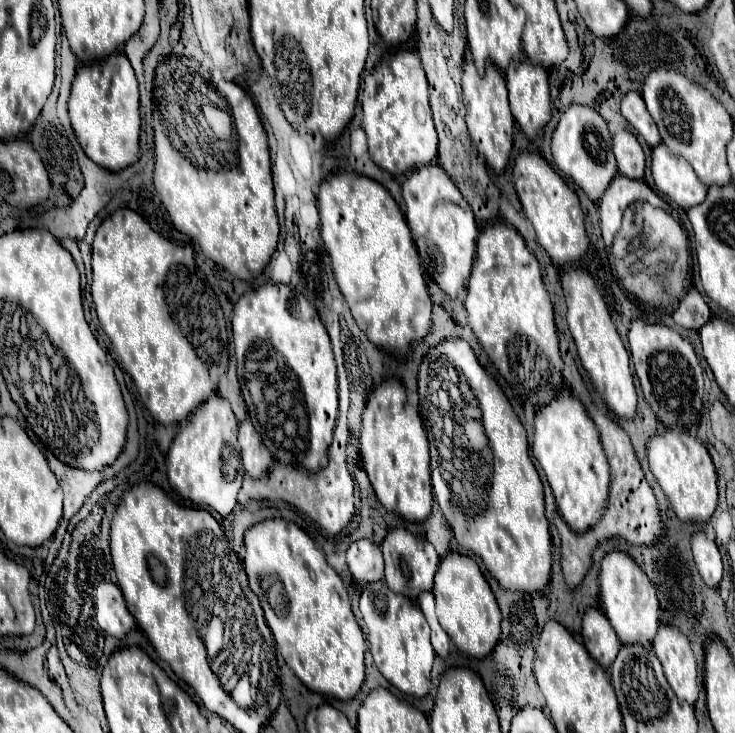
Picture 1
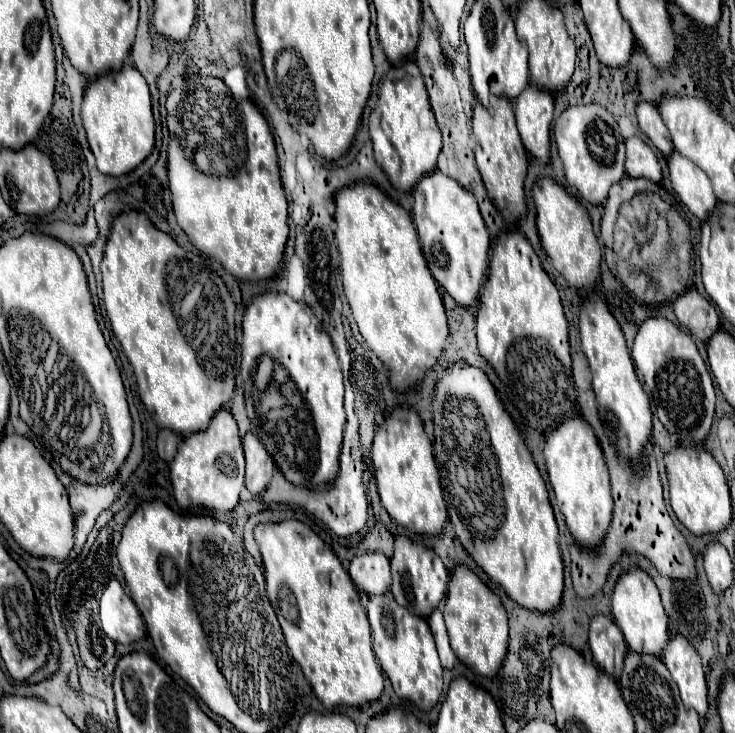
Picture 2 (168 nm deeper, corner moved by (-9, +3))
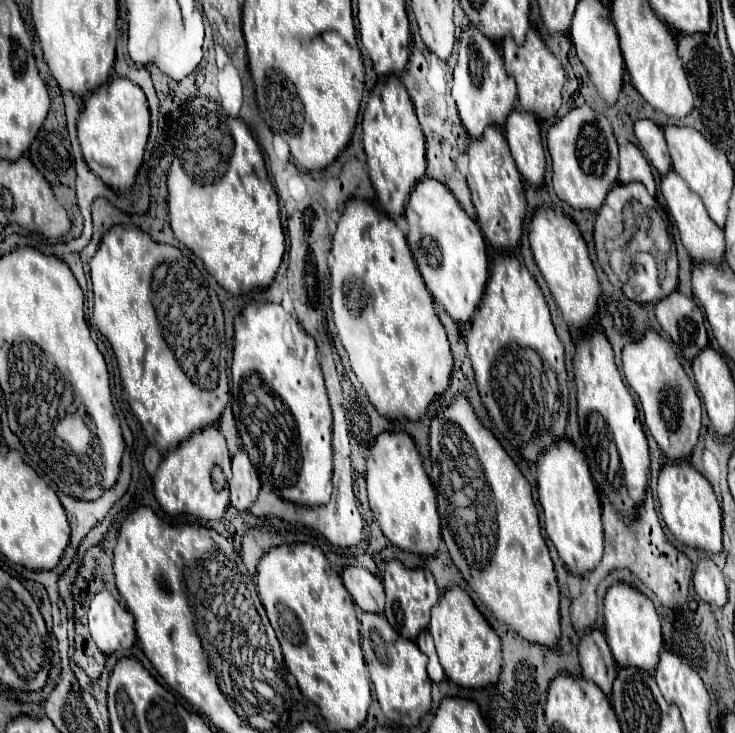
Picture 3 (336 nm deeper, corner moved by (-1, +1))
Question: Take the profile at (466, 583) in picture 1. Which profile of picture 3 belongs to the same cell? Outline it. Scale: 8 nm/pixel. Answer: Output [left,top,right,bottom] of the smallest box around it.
[428,586,502,688]

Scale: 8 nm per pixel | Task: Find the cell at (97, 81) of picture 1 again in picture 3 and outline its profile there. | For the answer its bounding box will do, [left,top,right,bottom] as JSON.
[78,76,150,196]

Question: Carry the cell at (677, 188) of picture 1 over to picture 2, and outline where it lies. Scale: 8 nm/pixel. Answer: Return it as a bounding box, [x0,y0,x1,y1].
[668,150,718,220]

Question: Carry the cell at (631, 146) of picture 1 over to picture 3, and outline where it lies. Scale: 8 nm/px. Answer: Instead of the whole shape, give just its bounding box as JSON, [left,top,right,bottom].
[618,142,656,196]

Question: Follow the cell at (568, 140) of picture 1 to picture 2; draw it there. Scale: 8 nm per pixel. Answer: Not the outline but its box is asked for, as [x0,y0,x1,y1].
[554,104,626,206]

